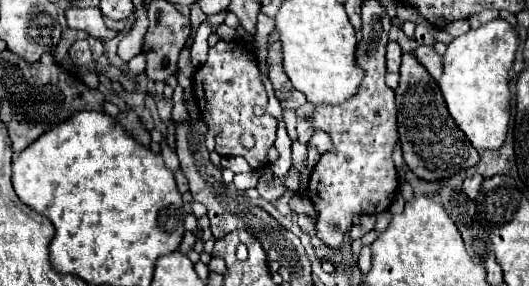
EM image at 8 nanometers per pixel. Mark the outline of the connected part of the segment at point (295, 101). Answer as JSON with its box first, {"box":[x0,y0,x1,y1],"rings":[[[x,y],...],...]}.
{"box":[267,30,305,110],"rings":[[[273,30],[271,36],[269,36],[269,48],[267,48],[267,74],[269,74],[269,80],[273,84],[273,90],[275,90],[275,96],[281,104],[281,108],[291,108],[291,110],[297,110],[299,106],[305,104],[305,96],[299,94],[287,74],[283,72],[283,66],[281,66],[281,42],[279,42],[279,34]]]}

